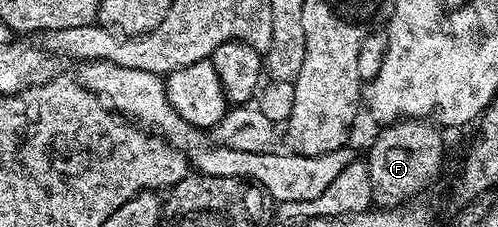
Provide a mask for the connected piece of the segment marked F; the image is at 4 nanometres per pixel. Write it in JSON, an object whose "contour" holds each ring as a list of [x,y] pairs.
{"contour":[[[400,119],[380,131],[383,132],[372,141],[371,152],[365,156],[373,185],[373,203],[379,209],[401,207],[418,200],[422,196],[419,194],[438,177],[443,165],[444,132],[427,119]]]}

